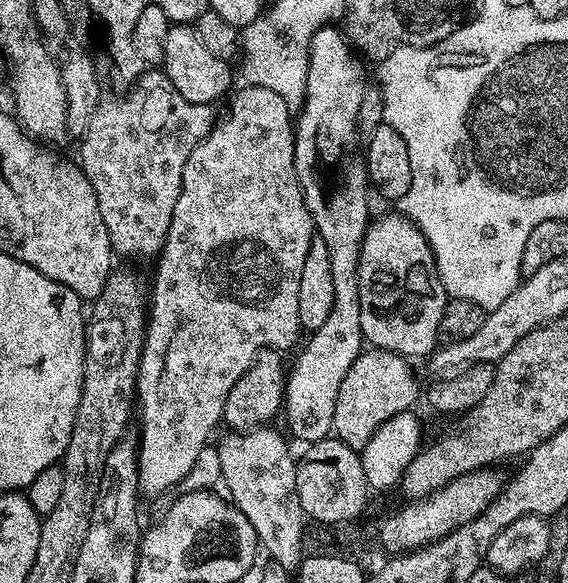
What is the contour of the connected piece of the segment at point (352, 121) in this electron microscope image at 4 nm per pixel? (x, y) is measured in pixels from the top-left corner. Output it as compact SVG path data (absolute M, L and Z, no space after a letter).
M327 24L320 27L311 37L310 59L307 64L307 82L306 82L306 97L303 100L302 109L296 114L294 122L294 163L296 164L296 176L300 180L300 188L304 192L304 200L308 212L314 221L314 228L317 237L324 240L324 244L328 247L328 257L332 263L332 312L328 312L328 320L324 320L324 324L320 324L320 328L316 328L309 335L310 338L306 343L301 343L302 351L294 358L294 367L289 367L286 375L286 389L284 393L284 414L286 412L286 426L290 429L289 437L291 439L299 438L302 444L311 442L319 442L325 438L331 437L334 428L334 417L336 416L336 395L340 393L340 383L344 380L344 375L348 372L348 368L352 368L354 361L358 359L358 355L364 349L364 331L360 328L360 256L362 255L362 245L364 244L364 236L366 229L372 221L372 213L370 214L370 194L372 198L372 187L370 185L370 177L366 171L366 155L364 153L364 142L360 135L360 127L358 124L358 113L360 112L360 103L364 101L364 88L368 85L368 78L362 71L363 63L360 61L359 55L352 49L345 33L341 29L338 30L337 25Z

